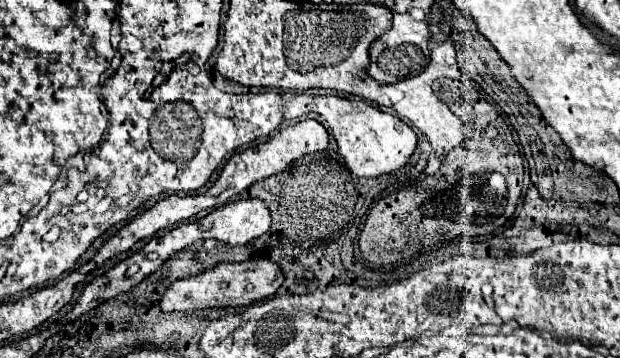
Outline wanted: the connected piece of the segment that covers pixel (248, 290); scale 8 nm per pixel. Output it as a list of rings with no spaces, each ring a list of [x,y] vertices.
[[[248,259],[242,263],[222,261],[216,267],[208,267],[194,277],[184,277],[174,281],[162,301],[162,311],[192,311],[192,309],[210,309],[210,307],[238,307],[250,305],[252,301],[270,297],[282,285],[284,275],[280,267],[268,259]]]

